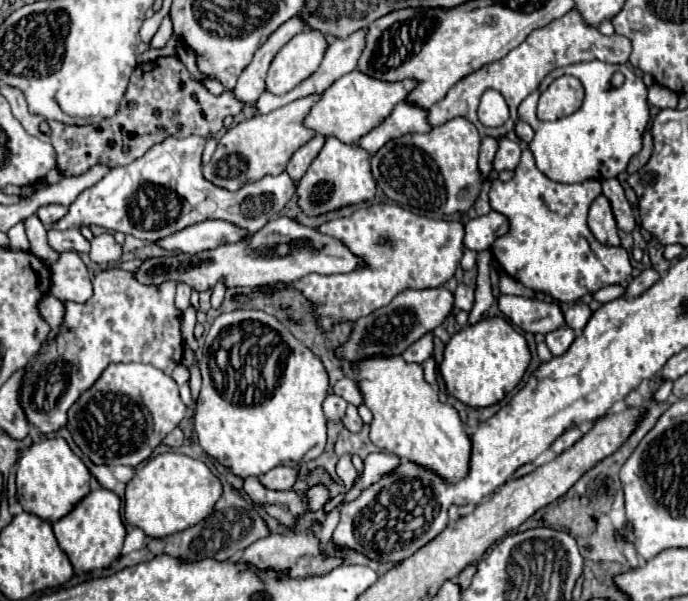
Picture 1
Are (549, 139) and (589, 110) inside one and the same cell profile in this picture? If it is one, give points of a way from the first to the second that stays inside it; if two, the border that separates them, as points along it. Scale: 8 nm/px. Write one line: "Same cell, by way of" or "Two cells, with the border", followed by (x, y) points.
Same cell, by way of (578, 124)

